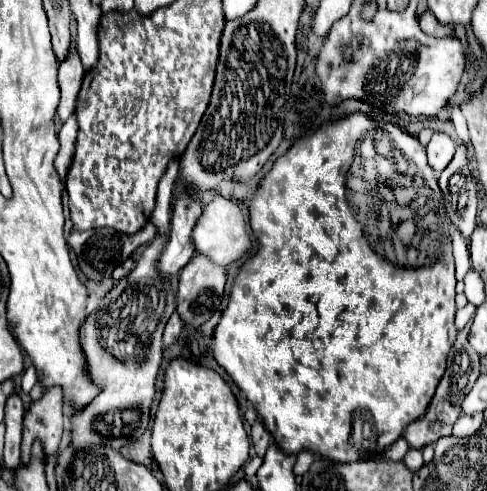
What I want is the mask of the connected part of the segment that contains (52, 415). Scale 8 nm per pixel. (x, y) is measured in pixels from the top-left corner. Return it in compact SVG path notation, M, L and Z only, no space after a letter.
M58 387L48 389L42 399L34 401L24 415L24 437L22 437L22 463L28 465L32 459L32 443L40 441L46 457L58 451L62 439L62 391Z

